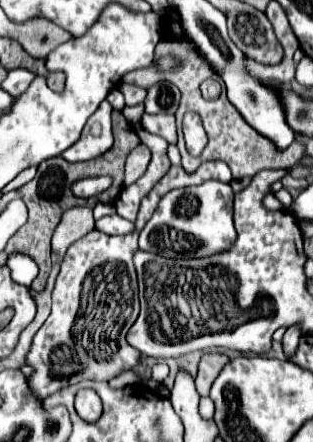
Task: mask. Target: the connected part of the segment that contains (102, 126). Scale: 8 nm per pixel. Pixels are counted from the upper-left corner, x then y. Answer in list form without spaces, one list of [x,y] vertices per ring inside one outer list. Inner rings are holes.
[[[104,101],[98,111],[90,117],[90,123],[86,123],[82,131],[82,139],[74,143],[74,147],[66,149],[62,157],[70,163],[76,161],[90,161],[102,153],[106,153],[112,147],[112,131],[110,131],[110,115],[112,107],[108,101]]]

